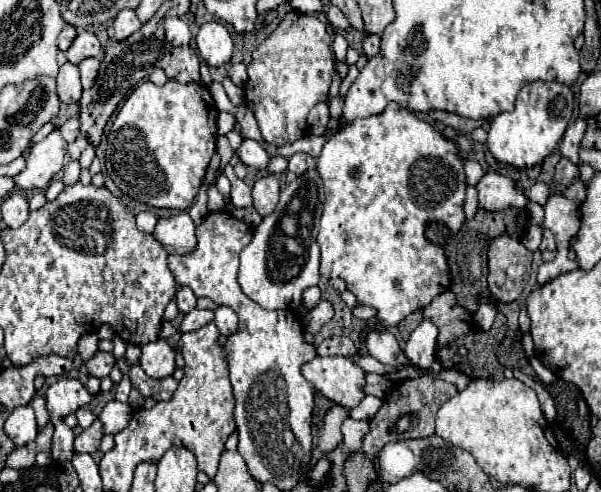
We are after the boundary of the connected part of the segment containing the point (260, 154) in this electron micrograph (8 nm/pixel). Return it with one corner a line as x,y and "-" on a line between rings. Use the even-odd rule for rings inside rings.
243,140
243,144
239,146
239,150
235,150
235,154
241,158
245,166
253,166
257,170
265,170
269,162
269,154
255,140

